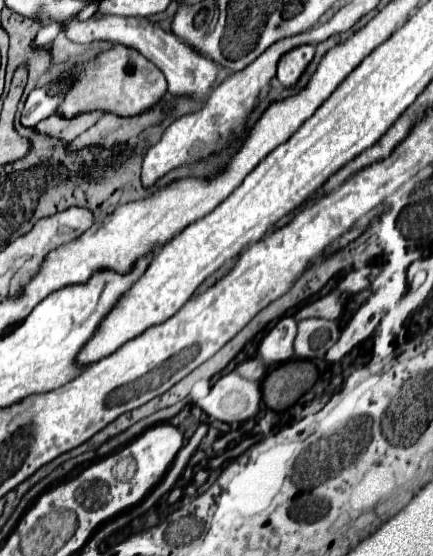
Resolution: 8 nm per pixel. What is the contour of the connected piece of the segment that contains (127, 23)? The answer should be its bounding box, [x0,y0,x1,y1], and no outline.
[64,16,216,100]

